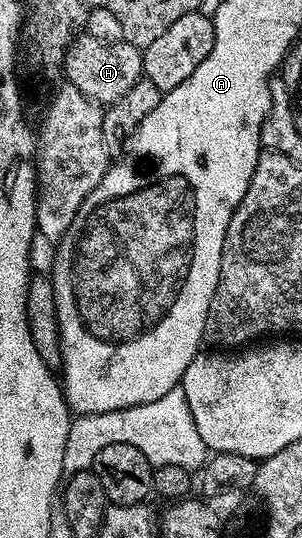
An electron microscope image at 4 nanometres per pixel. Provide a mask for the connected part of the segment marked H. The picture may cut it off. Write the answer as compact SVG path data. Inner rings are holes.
M82 32L66 49L65 74L65 81L71 86L80 88L80 92L87 100L99 107L107 108L124 97L128 90L143 77L142 50L125 40L107 45L94 39L87 32Z

